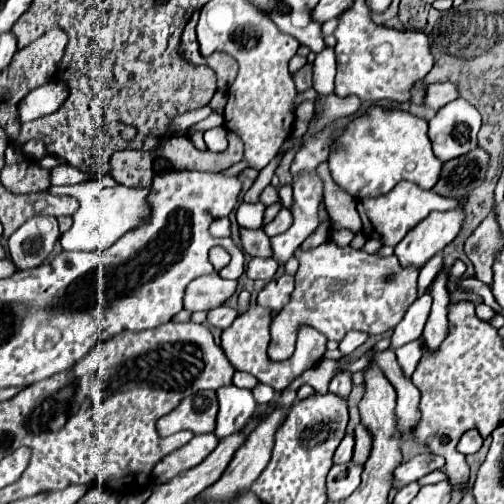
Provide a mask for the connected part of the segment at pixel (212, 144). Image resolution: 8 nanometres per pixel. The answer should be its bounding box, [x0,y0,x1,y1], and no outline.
[205,126,227,152]

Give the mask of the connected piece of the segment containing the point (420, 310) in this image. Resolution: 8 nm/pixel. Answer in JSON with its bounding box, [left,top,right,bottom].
[391,292,431,348]

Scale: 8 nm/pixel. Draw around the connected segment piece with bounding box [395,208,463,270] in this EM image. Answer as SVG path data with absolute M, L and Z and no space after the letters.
M455 208L451 212L431 212L405 236L405 240L395 246L395 256L399 258L401 266L413 266L419 270L459 234L461 222L461 208Z

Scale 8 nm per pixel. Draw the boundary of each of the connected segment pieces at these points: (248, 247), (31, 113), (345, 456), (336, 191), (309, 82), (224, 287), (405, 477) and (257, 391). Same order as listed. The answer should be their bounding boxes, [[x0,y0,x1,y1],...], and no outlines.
[[239,228,271,256],[19,84,69,122],[333,436,353,464],[317,162,361,234],[293,64,313,92],[185,274,237,310],[393,454,445,488],[252,383,274,404]]

